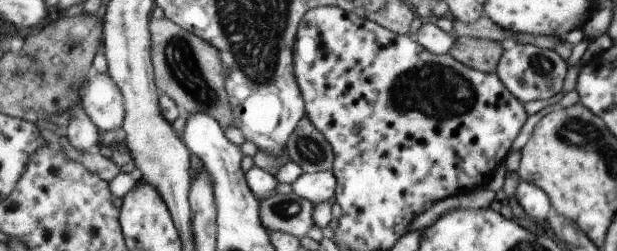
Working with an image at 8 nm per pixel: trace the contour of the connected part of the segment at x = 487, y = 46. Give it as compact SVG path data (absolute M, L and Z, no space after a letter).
M457 37L447 53L458 60L463 66L485 73L495 73L496 62L502 53L500 43L490 39L473 37Z

